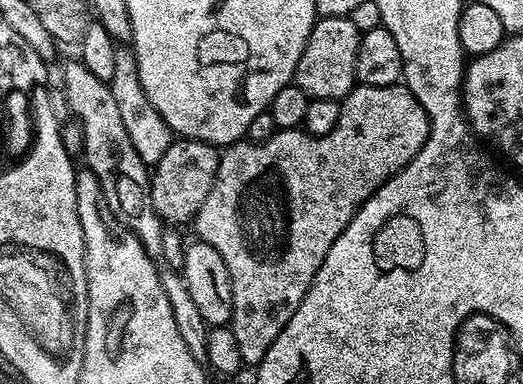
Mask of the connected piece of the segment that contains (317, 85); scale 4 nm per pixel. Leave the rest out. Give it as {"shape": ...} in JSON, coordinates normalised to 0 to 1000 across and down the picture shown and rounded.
{"shape":[[[669,42],[604,44],[598,73],[591,83],[591,104],[583,115],[583,135],[576,135],[576,156],[568,156],[562,221],[576,229],[589,255],[639,255],[654,260],[683,221],[683,135],[690,91],[683,63],[675,63]]]}

